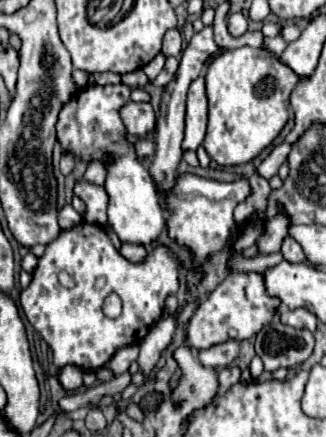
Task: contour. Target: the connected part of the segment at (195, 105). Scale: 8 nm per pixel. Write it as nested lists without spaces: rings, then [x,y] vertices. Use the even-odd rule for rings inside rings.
[[[204,76],[196,78],[188,90],[186,102],[186,134],[182,142],[182,150],[196,150],[206,136],[206,92],[204,92]]]

